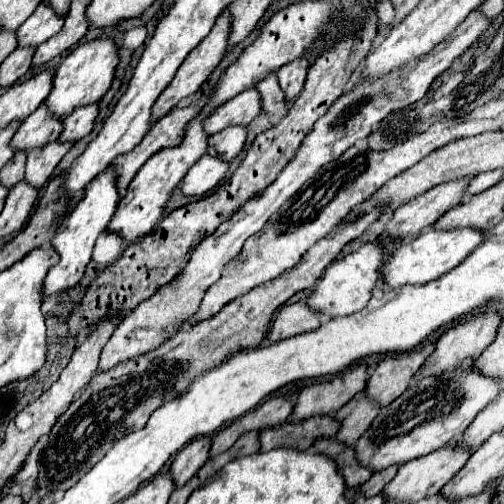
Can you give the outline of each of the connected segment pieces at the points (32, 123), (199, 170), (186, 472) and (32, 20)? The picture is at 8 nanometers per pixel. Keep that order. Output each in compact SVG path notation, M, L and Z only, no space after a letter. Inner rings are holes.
M39 106L39 110L35 110L29 118L25 118L21 122L21 126L17 128L13 140L11 140L11 148L15 152L29 152L35 148L43 148L47 146L47 142L53 142L59 138L63 130L63 124L59 118L51 118L47 114L47 110L43 110L43 106Z
M203 154L203 158L199 158L199 162L185 174L183 182L179 184L179 190L183 190L189 196L201 196L211 192L227 174L229 170L227 160L219 158L219 156L211 156L211 154Z
M195 438L193 442L189 442L173 460L171 464L171 478L175 482L175 488L181 488L189 478L193 478L193 474L207 462L209 458L209 448L211 448L211 440L201 440Z
M39 4L35 12L17 28L17 48L37 48L63 26L63 16L55 16L47 4Z

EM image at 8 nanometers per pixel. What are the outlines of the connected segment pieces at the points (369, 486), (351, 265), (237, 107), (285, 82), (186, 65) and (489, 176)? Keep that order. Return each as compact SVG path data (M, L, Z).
M391 466L389 470L375 472L375 474L359 488L359 494L363 494L363 496L375 496L377 492L381 492L383 486L385 486L389 480L393 480L393 476L397 474L397 468L399 468L399 466Z
M365 242L359 250L347 254L343 260L333 262L325 274L319 278L315 292L307 298L307 304L313 310L319 310L327 316L347 316L353 312L359 312L367 306L371 298L371 290L375 288L375 282L381 278L381 268L385 264L383 244L381 242Z
M251 88L251 90L237 94L237 98L231 98L223 106L219 106L219 110L215 110L215 114L211 114L207 122L203 124L209 134L217 134L219 130L233 126L233 124L247 126L261 110L263 110L261 94L259 90Z
M307 58L293 60L293 62L289 62L289 64L285 64L285 66L281 66L277 70L279 86L283 88L287 98L295 98L303 90L303 84L305 84L305 78L307 78L307 70L309 70Z
M225 10L223 14L219 14L215 26L211 28L211 32L207 34L207 38L203 38L203 42L199 42L199 46L195 46L195 50L191 50L191 54L187 54L187 58L183 60L183 64L179 66L175 78L171 80L171 84L161 92L161 96L157 98L155 106L153 106L153 116L151 116L151 122L157 122L159 118L163 118L179 100L195 94L201 84L209 78L209 74L219 66L219 62L223 60L225 52L227 52L227 46L229 46L229 34L231 34L231 16L229 16L229 10Z
M489 170L489 172L481 172L477 176L471 178L471 184L467 188L467 194L479 194L491 186L495 186L499 180L503 178L503 170Z

